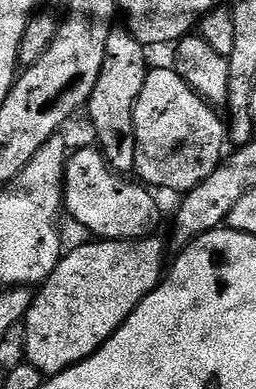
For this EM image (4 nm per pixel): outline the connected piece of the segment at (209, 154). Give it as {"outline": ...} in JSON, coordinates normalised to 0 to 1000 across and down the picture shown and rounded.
{"outline":[[[594,172],[566,201],[566,221],[551,221],[551,252],[535,252],[527,275],[527,440],[563,476],[605,483],[656,483],[668,494],[723,499],[766,483],[875,409],[871,360],[879,370],[879,319],[855,311],[836,275],[789,257],[758,231],[730,219],[723,201],[707,201],[680,172]]]}

